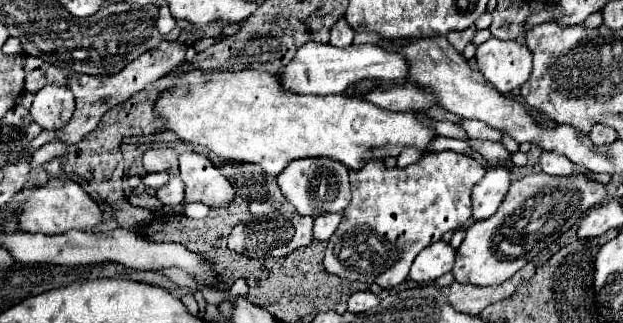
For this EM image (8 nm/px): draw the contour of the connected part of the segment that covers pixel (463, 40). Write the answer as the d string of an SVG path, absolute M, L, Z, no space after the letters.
M471 25L471 27L465 29L465 31L453 31L453 33L449 33L447 39L449 39L449 43L451 43L459 53L463 53L465 45L469 45L469 41L473 39L475 33L477 33L477 27Z

